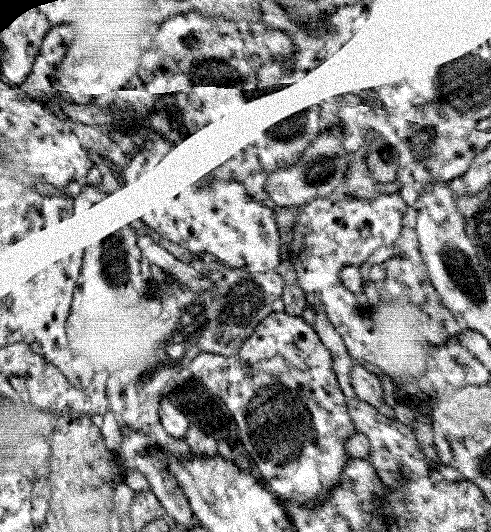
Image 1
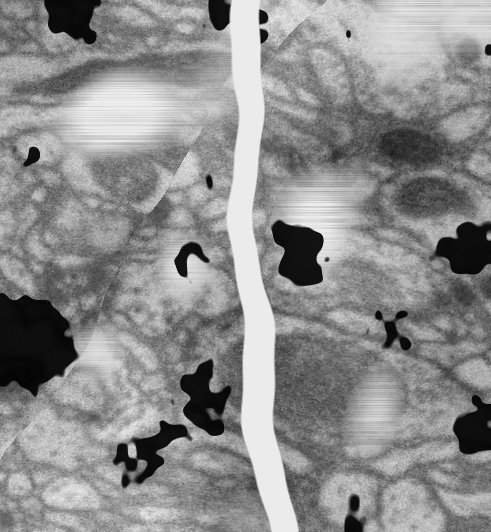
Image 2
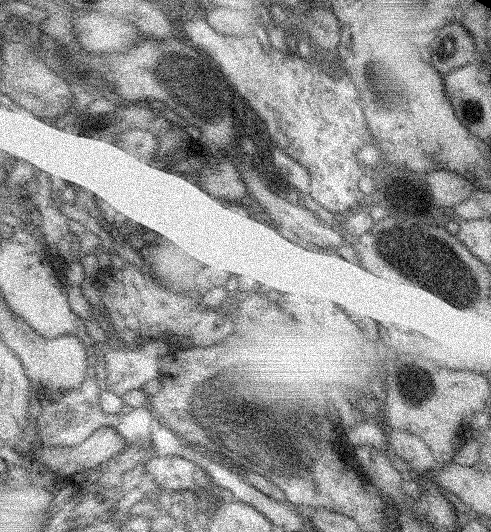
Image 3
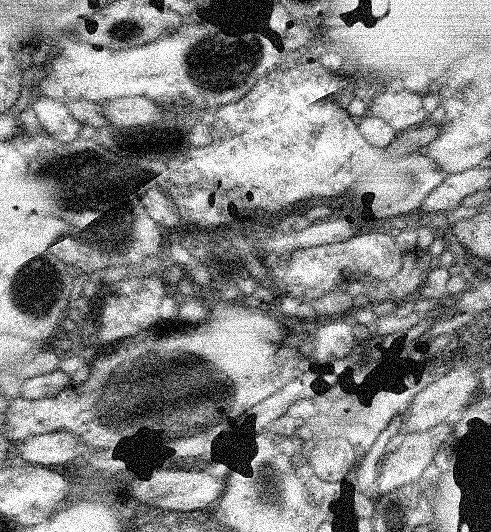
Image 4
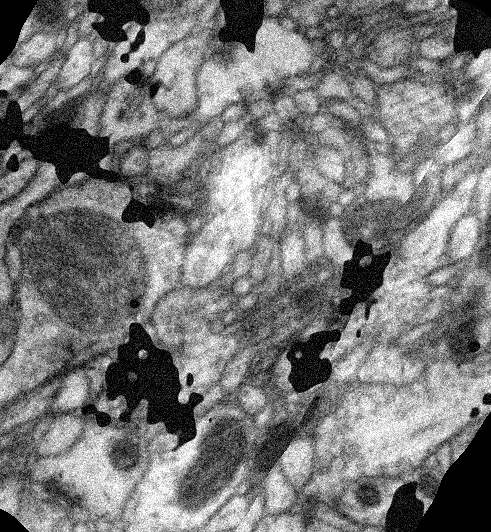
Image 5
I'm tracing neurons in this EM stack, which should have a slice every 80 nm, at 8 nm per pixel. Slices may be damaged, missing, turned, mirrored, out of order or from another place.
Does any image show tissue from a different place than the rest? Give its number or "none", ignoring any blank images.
1

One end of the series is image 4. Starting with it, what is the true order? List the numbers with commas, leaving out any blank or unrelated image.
4, 3, 5, 2

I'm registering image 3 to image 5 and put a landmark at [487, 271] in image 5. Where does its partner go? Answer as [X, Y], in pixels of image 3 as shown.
[262, 4]

